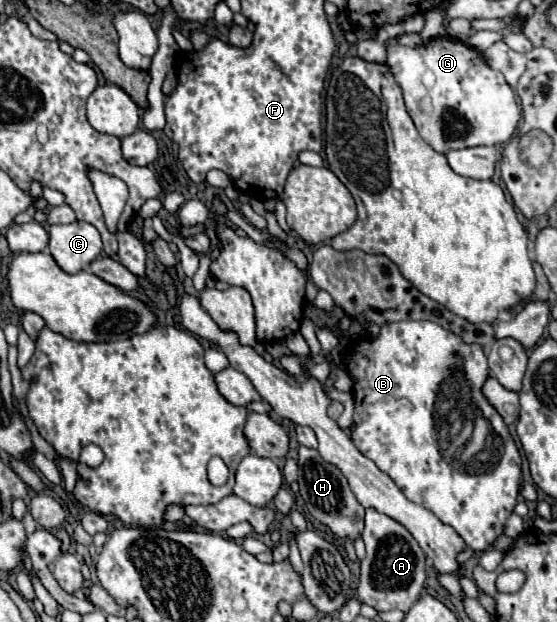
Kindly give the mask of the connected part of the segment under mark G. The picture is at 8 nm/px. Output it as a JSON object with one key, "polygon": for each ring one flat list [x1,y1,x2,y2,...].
{"polygon":[[445,36,435,38,417,48,391,44,387,50,387,66,395,76,395,82,403,90,407,112,413,118,419,134,435,152,445,154,447,150,505,144,515,134,517,124,521,120,521,108,517,104,517,98,511,86,505,82,503,74,499,70,493,70,485,62,485,58,477,54,471,46,463,42,455,42,453,38,445,38]]}

